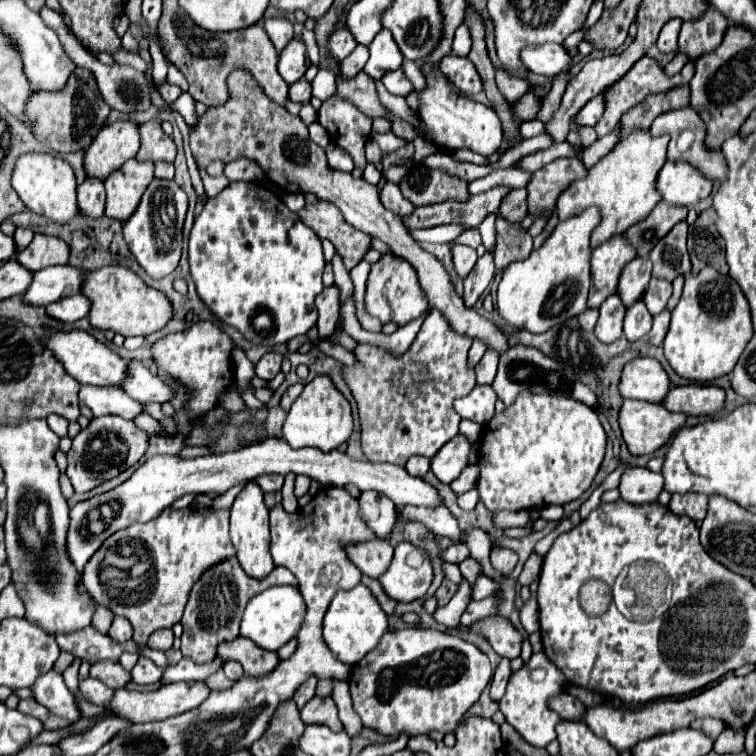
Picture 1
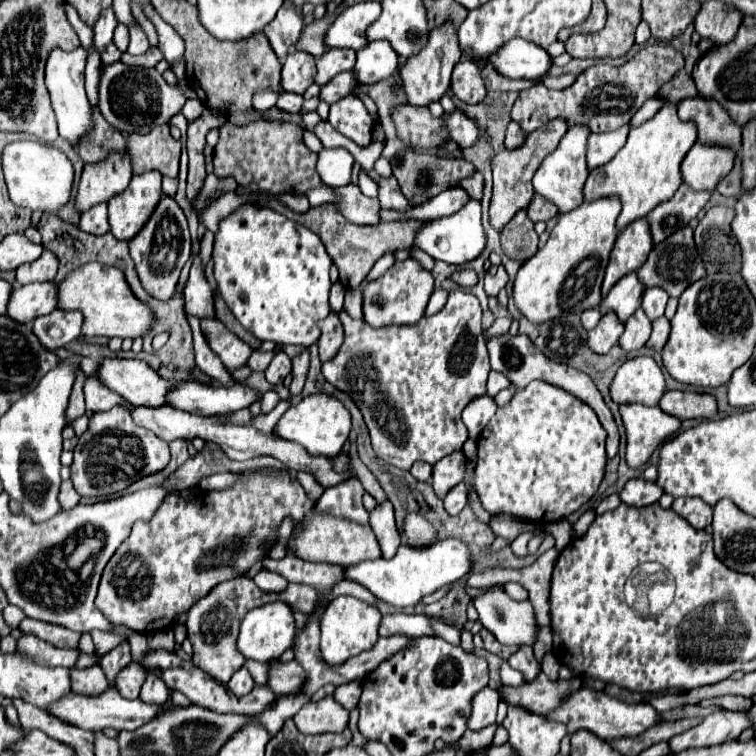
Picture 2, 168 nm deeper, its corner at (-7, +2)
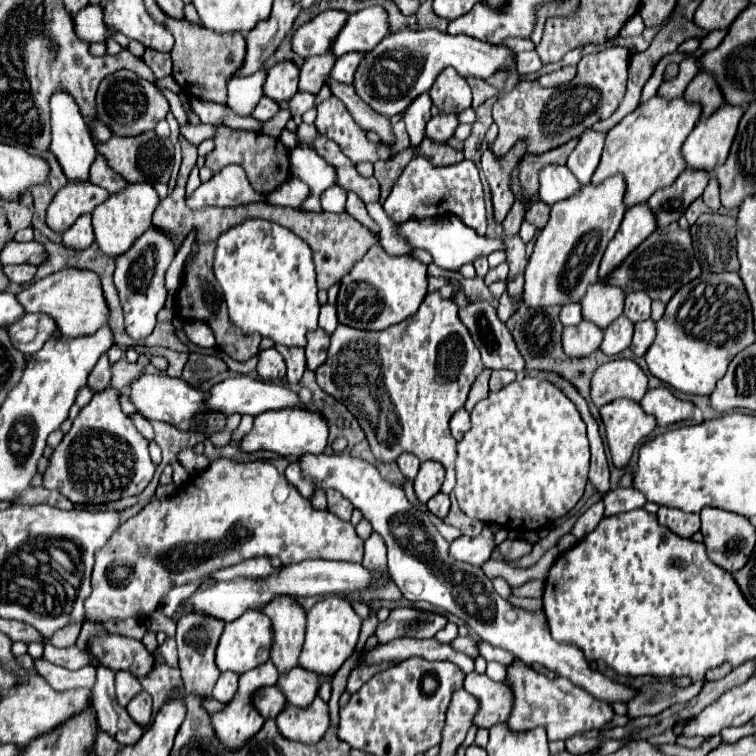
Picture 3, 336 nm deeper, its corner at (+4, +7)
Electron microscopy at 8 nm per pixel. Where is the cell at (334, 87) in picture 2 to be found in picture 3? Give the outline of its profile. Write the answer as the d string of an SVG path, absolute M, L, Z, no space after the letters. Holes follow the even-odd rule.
M298 92L298 94L296 94L296 96L292 96L292 98L290 98L290 102L288 102L290 116L296 116L296 114L300 114L300 116L302 116L306 110L314 108L314 100L316 100L316 96L308 96L308 94Z

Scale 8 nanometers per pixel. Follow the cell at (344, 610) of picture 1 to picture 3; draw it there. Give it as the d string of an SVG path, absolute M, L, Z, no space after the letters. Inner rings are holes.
M326 596L318 600L306 612L306 640L298 658L298 666L320 676L334 676L336 670L344 664L344 660L354 652L360 636L360 624L360 616L342 596Z

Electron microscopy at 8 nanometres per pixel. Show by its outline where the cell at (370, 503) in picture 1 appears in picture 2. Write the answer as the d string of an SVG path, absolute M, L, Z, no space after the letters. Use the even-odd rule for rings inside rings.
M389 499L375 505L375 509L371 511L371 527L373 527L375 535L377 535L377 541L381 545L383 557L391 559L397 553L399 545L401 545L401 535L397 531L393 505L391 505Z

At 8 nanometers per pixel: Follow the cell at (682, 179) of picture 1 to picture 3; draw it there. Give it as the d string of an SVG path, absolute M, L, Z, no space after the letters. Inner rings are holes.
M722 104L712 116L700 118L682 148L688 168L712 172L714 166L724 164L742 114L742 106Z

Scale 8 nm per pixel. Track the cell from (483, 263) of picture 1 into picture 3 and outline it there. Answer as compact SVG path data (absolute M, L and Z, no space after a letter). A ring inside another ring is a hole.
M430 292L414 316L384 332L364 332L338 324L332 334L328 360L316 370L316 382L326 394L334 396L356 416L378 460L394 462L404 452L416 454L422 462L436 460L446 470L442 492L450 494L456 482L456 440L452 440L452 434L448 432L448 420L464 406L470 386L482 370L480 352L474 346L470 332L460 324L458 306L452 300L444 300L438 292Z

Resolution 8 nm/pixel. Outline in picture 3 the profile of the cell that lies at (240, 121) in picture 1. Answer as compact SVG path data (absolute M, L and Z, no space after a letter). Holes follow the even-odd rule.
M216 126L216 148L206 156L206 166L212 172L220 172L228 164L238 164L244 168L248 182L258 194L270 194L274 188L278 188L282 182L290 178L290 160L288 150L284 144L276 138L258 134L258 132L236 132L226 126Z

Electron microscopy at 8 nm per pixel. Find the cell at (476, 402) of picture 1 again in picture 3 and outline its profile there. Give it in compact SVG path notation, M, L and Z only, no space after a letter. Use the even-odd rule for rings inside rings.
M460 408L450 420L450 432L452 432L454 440L460 442L462 436L468 432L468 428L470 428L470 414L464 408Z

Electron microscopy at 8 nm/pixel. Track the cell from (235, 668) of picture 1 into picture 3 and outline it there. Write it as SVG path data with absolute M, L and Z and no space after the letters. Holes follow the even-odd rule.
M224 672L224 674L220 674L220 678L214 686L212 698L222 702L222 704L228 704L234 698L236 690L238 690L238 676L232 674L232 672Z

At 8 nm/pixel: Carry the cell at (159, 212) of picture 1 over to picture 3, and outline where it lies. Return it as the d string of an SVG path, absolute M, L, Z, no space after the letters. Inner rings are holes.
M150 228L136 240L136 246L130 248L124 256L116 258L116 272L114 272L114 286L118 290L122 310L124 310L124 328L132 340L144 340L150 336L156 324L156 312L164 306L168 298L168 290L164 288L164 272L174 260L176 250L172 248L172 240L164 236L164 232L156 232Z

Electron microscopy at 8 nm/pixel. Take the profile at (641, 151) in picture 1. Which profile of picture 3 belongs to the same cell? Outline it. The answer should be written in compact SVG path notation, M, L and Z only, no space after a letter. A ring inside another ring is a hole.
M654 96L642 102L606 134L602 160L592 176L592 184L600 184L614 174L622 174L626 180L626 206L630 208L648 202L648 198L658 188L670 186L686 168L686 162L682 158L682 144L700 120L700 114L702 106L684 98L666 100L662 96Z

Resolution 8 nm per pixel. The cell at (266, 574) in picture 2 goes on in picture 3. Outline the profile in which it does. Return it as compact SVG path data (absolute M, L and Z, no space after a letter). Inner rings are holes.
M280 598L274 600L274 604L270 604L268 608L264 608L264 614L270 618L274 630L270 660L282 676L296 666L296 660L300 656L300 648L304 642L306 610L300 608L296 600Z

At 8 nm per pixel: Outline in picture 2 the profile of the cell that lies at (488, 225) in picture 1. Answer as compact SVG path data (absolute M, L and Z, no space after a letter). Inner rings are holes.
M499 265L499 269L497 269L495 275L489 275L489 273L487 273L487 275L485 275L485 291L487 291L487 295L489 295L489 297L497 297L497 293L505 287L507 281L509 281L509 277L507 277L503 265Z

